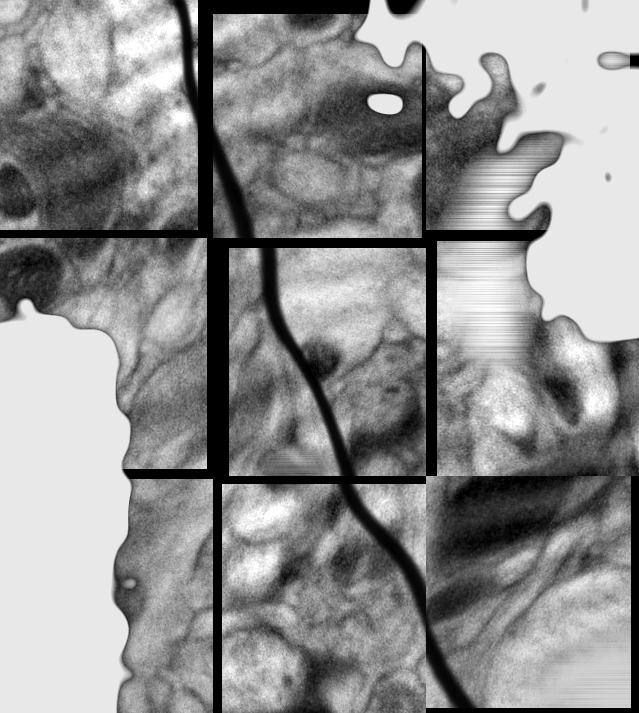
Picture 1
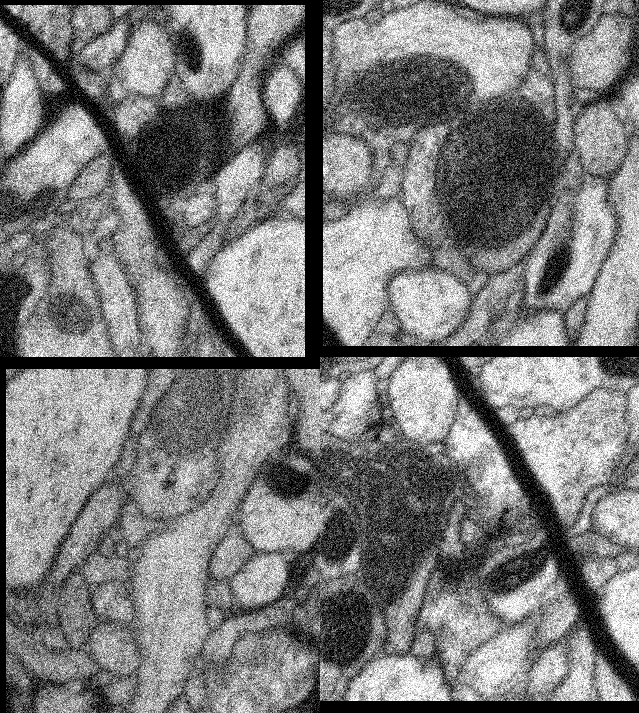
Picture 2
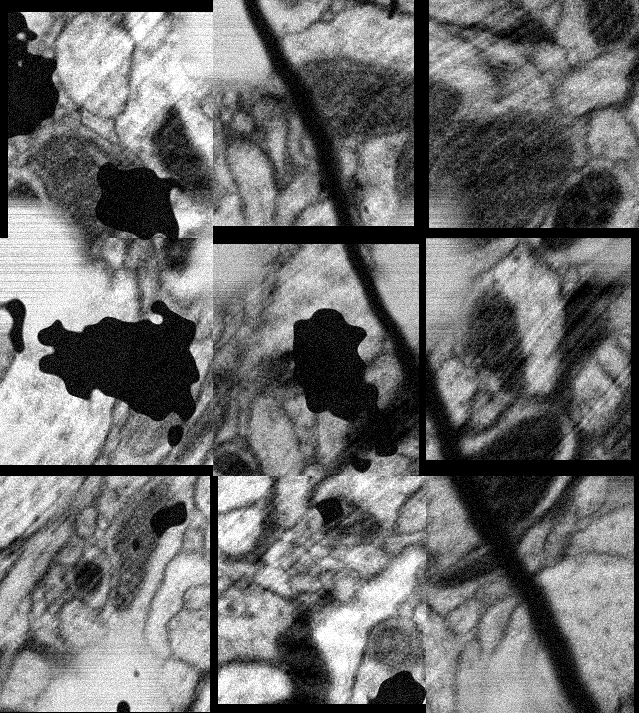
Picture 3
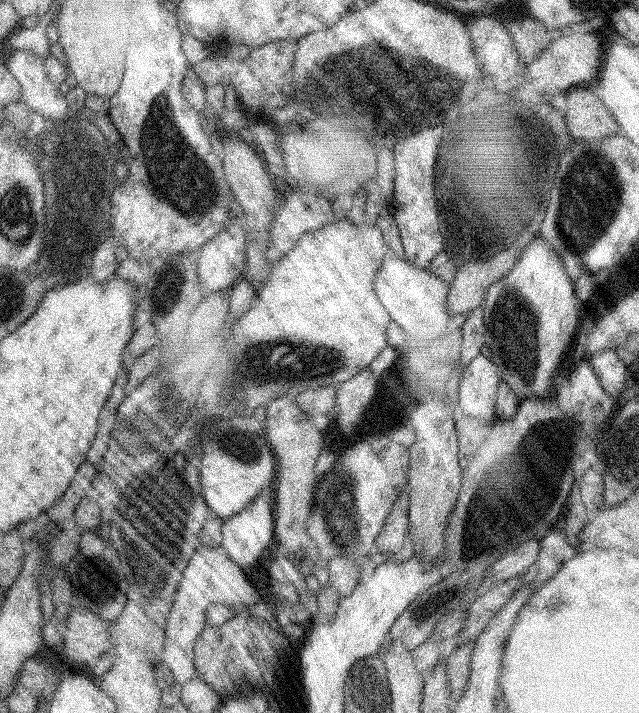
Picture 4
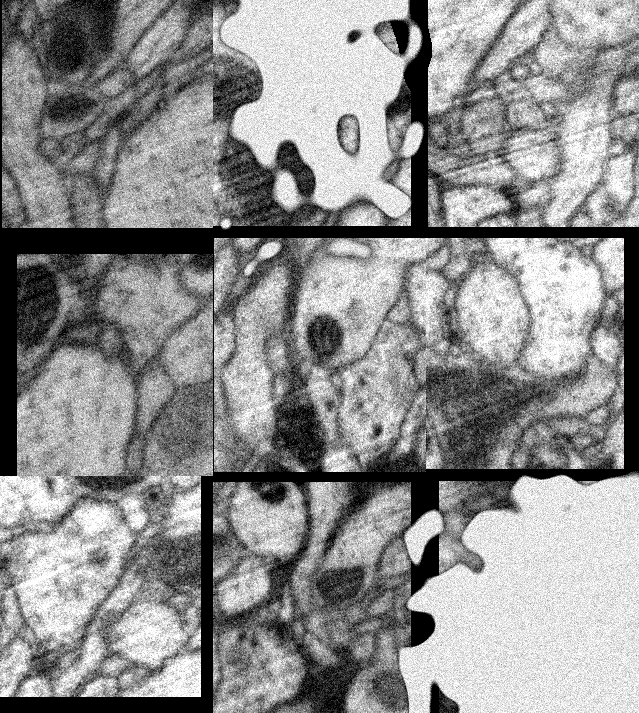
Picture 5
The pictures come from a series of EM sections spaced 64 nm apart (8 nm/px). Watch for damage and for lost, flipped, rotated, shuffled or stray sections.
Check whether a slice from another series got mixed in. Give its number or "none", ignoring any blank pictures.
none

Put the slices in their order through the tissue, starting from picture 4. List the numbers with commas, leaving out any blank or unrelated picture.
4, 3, 1, 2, 5

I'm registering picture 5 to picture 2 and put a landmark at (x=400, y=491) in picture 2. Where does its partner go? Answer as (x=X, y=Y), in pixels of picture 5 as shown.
(x=472, y=405)

